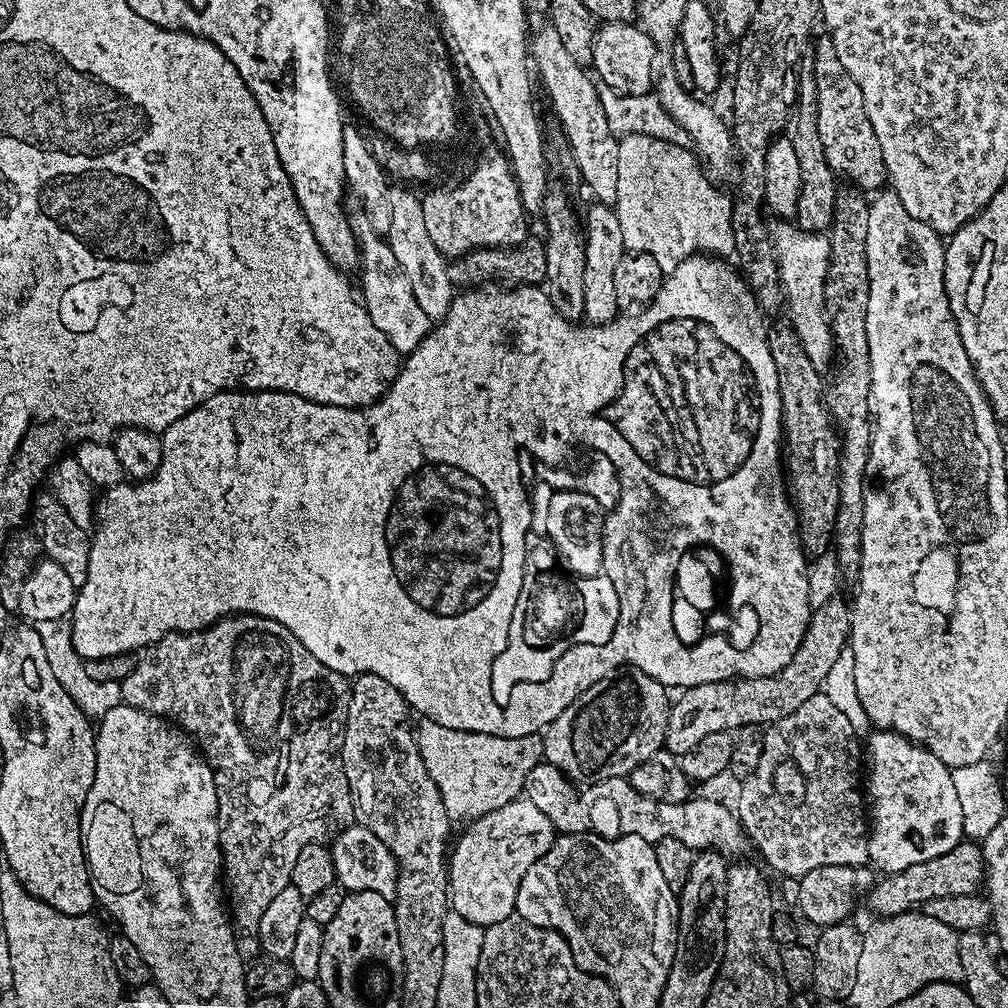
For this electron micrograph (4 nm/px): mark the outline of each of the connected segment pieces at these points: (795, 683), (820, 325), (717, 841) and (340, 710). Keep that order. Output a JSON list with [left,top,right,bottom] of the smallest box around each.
[[664,598,853,757],[771,221,835,371],[607,776,750,858],[120,614,357,962]]

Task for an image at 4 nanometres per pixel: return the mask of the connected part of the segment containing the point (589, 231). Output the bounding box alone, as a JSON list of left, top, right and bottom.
[582,202,626,325]

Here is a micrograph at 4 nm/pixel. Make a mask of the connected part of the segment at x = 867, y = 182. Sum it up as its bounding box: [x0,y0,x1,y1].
[810,34,889,194]

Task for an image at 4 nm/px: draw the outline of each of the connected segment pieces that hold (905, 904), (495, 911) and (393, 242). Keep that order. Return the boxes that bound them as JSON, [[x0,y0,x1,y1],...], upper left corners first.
[[866,842,985,917],[446,798,558,924],[386,186,454,322]]

